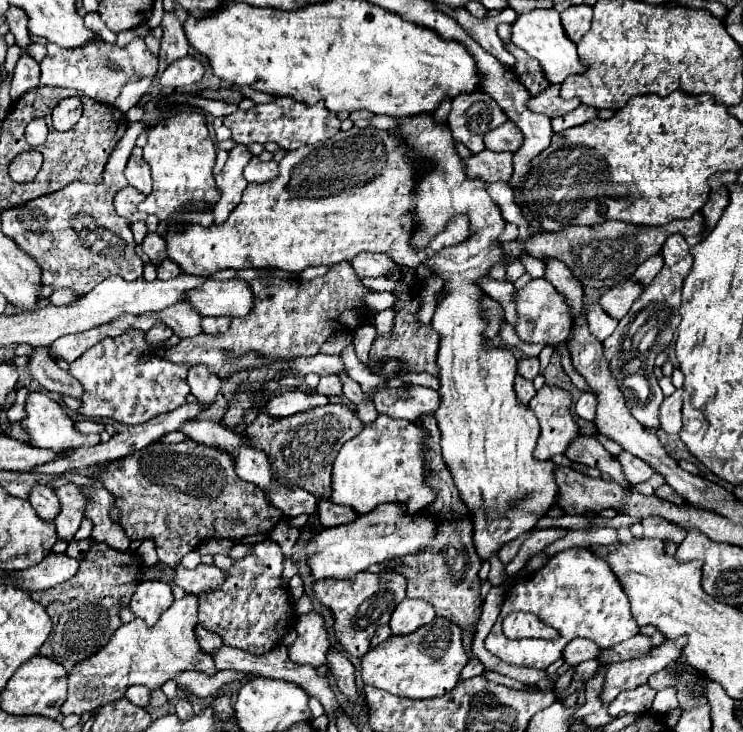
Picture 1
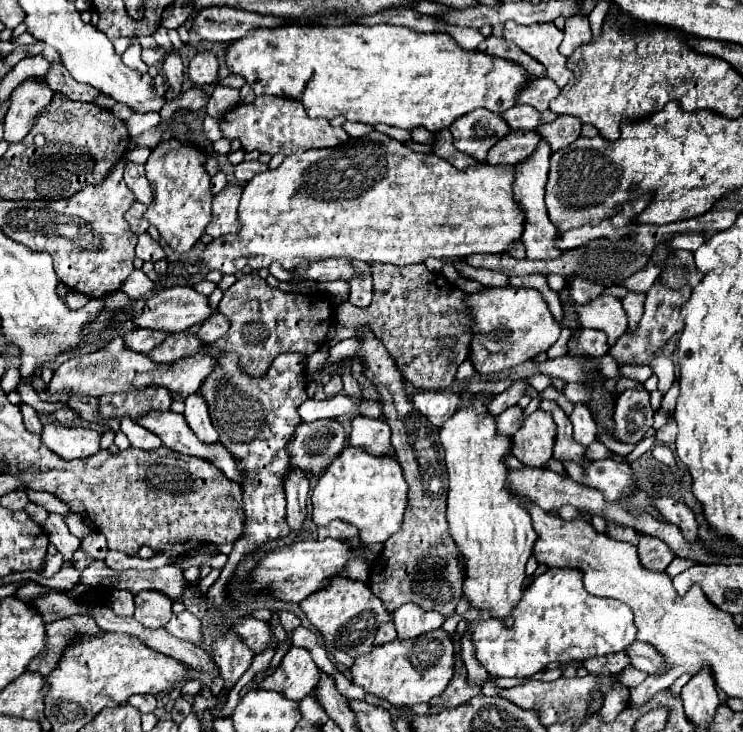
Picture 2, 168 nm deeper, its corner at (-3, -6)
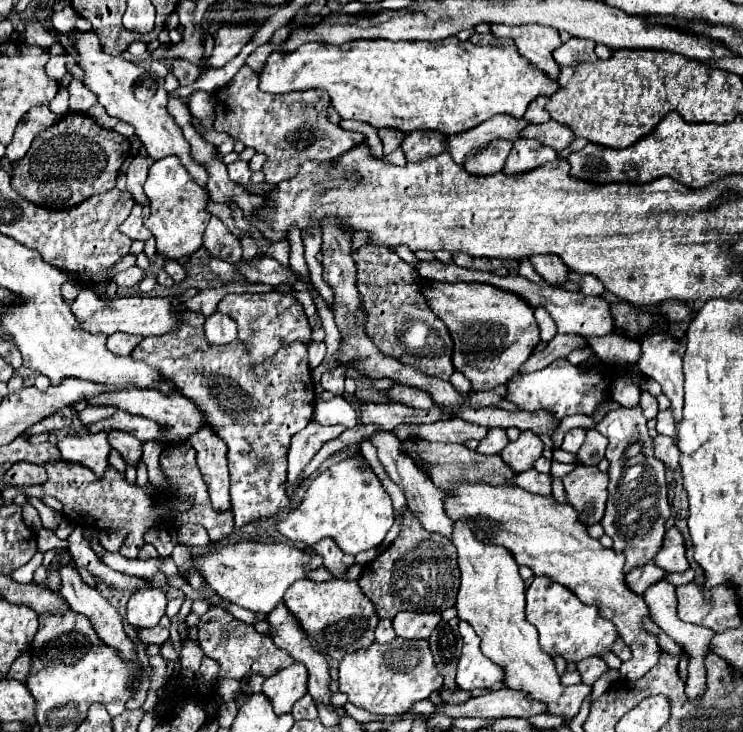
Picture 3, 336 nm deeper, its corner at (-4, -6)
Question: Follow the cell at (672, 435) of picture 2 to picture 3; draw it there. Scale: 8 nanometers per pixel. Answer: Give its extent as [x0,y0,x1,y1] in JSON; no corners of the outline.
[654,435,680,471]

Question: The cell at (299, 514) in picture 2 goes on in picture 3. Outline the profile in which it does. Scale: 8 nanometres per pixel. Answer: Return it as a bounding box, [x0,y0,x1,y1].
[288,421,346,493]

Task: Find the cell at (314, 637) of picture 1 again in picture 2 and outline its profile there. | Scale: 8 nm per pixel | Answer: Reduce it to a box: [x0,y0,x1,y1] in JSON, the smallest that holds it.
[259,647,319,701]

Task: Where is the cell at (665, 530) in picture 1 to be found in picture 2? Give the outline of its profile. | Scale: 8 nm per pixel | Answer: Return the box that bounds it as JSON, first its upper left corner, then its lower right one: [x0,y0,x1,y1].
[637,535,675,571]

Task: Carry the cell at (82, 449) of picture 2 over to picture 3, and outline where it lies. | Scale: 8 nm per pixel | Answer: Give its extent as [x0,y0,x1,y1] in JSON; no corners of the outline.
[58,433,110,475]

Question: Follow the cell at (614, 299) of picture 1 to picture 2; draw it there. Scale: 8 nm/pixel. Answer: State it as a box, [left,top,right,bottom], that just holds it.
[573,295,627,347]

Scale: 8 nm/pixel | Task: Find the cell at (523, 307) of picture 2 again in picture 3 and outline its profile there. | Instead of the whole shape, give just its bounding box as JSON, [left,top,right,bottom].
[424,281,540,391]

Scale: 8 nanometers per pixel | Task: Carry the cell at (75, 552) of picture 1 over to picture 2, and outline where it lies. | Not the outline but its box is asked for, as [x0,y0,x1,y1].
[81,533,107,559]

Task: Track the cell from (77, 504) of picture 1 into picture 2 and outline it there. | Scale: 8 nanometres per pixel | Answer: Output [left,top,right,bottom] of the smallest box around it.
[41,555,63,577]

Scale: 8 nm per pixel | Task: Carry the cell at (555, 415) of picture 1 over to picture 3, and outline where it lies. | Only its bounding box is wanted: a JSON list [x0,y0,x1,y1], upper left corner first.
[500,431,544,473]

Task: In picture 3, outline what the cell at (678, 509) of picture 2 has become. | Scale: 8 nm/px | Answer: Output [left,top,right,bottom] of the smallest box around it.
[654,525,688,573]

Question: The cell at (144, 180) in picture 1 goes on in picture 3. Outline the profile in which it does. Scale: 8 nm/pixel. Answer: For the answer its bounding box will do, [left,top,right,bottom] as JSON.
[126,155,148,205]

